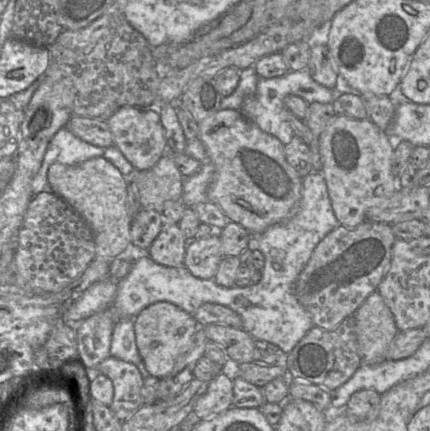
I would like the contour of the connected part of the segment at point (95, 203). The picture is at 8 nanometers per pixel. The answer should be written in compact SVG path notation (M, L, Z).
M94 157L76 166L54 163L47 174L50 190L67 202L90 226L96 256L106 261L126 255L131 250L133 217L127 208L127 180L110 161Z

